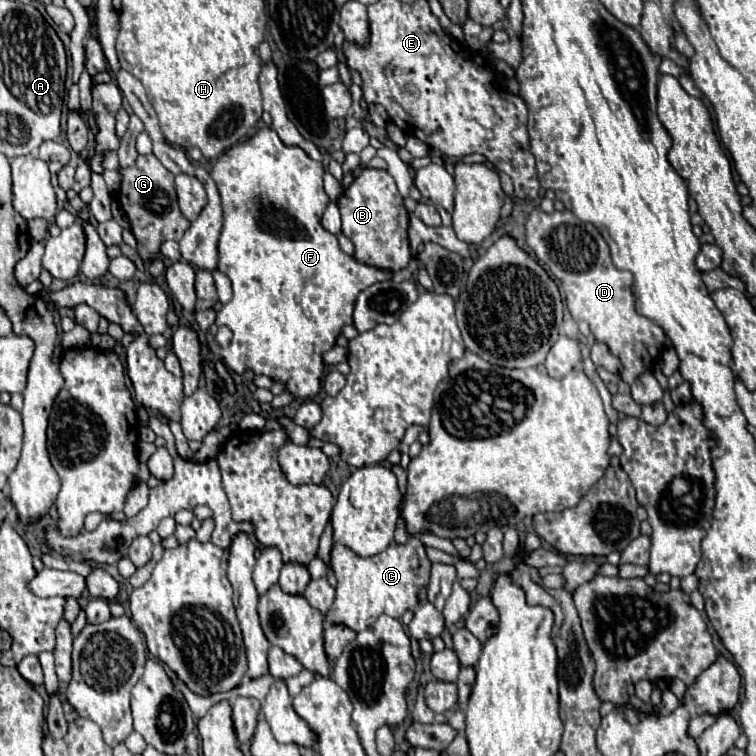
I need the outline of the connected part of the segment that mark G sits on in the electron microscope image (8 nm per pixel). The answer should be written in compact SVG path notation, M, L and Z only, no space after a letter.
M154 154L138 156L136 162L128 168L120 168L122 174L122 186L116 194L118 204L122 206L130 230L138 242L136 250L144 262L158 256L160 246L164 240L180 240L184 232L190 226L190 220L180 212L176 190L174 190L174 176L160 164L160 160Z

